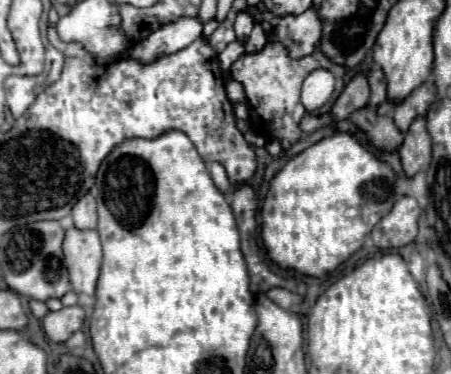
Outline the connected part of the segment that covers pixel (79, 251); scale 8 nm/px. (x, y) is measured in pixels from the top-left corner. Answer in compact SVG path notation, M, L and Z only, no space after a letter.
M67 229L63 241L63 259L71 285L77 293L95 295L95 283L101 267L101 241L97 231Z

